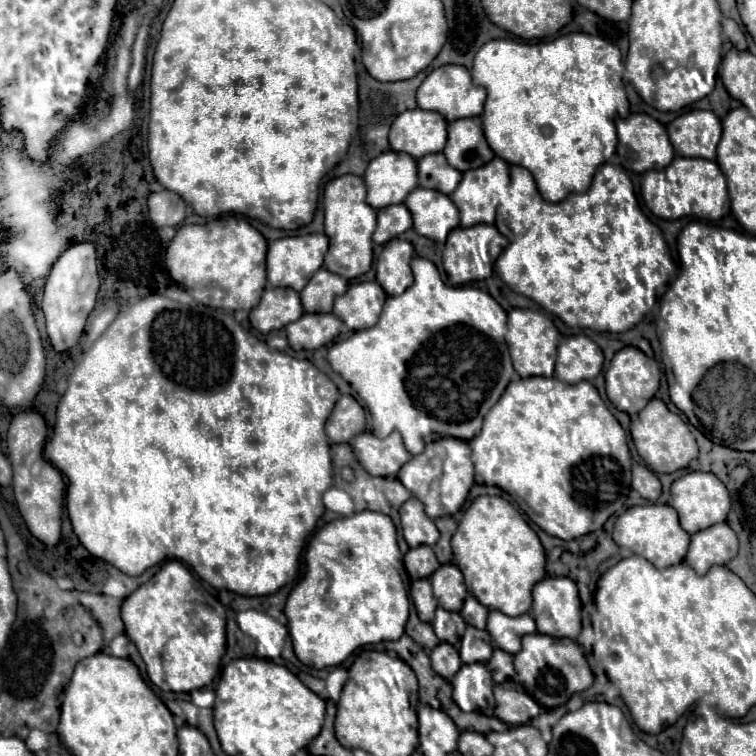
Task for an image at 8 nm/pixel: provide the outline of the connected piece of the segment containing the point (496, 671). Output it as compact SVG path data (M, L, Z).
M496 649L492 659L486 663L486 667L490 667L490 673L494 677L496 683L504 683L506 679L510 679L514 675L514 665L512 665L512 655L502 651L502 649Z

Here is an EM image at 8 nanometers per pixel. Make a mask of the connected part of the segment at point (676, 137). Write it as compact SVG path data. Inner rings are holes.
M688 111L666 125L678 155L716 159L716 145L722 135L720 119L712 111Z

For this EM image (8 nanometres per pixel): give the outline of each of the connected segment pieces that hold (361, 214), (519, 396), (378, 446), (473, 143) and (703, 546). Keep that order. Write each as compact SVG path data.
M342 175L332 179L324 189L324 229L330 239L330 249L324 257L324 267L342 275L344 279L356 279L364 275L372 267L372 233L376 229L376 211L366 203L366 185L358 175Z
M528 377L528 379L510 381L510 385L502 393L500 401L484 417L482 431L478 437L474 437L470 441L470 447L472 447L472 463L476 467L476 481L484 483L484 485L494 485L494 487L500 487L502 491L506 491L514 499L514 503L530 517L530 521L534 521L548 535L554 535L564 541L582 537L596 529L602 529L602 525L608 521L608 517L624 507L624 501L630 493L630 451L628 451L626 433L620 427L620 423L616 421L616 417L610 413L610 409L606 407L606 403L602 401L602 397L598 395L596 387L590 381L580 381L576 385L562 383L556 377Z
M360 433L350 443L360 465L372 477L394 477L404 463L408 463L410 453L406 451L400 433L390 433L380 439L372 433Z
M478 117L458 119L448 125L448 143L444 155L448 163L458 171L482 167L494 159L494 151L490 151L486 137L482 135Z
M718 523L714 527L708 527L706 531L698 531L692 535L686 565L690 565L698 575L704 575L712 565L726 565L736 555L736 533L726 523Z

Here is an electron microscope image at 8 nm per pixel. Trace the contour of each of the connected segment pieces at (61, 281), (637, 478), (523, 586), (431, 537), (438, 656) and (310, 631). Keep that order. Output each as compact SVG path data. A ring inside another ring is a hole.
M80 243L70 247L54 263L48 281L44 285L42 313L46 319L46 333L56 351L68 351L82 335L86 319L96 305L98 295L98 271L96 271L96 249L92 243Z
M634 465L632 467L632 489L636 489L644 499L656 501L662 493L660 479L644 465Z
M478 497L466 509L462 521L458 523L458 531L452 537L452 551L454 551L454 565L462 571L468 591L488 609L502 611L504 615L518 617L530 611L532 607L532 587L538 579L546 577L546 555L544 547L536 535L536 531L526 523L524 515L506 499L502 497Z
M412 497L400 507L400 519L402 519L404 539L410 547L434 545L440 539L434 521L424 513L424 507L422 503L418 503L418 499Z
M440 643L440 645L436 645L434 649L432 649L432 653L430 653L430 659L432 659L432 669L440 675L440 677L444 677L444 679L452 679L452 675L460 669L460 665L462 665L462 661L460 661L460 655L458 655L458 651L452 647L452 645L448 645L448 643Z
M360 511L350 517L334 519L316 531L306 551L306 575L292 589L284 607L296 657L308 667L324 669L344 663L362 645L400 639L410 609L408 593L398 571L400 565L402 553L396 543L396 527L384 513Z

